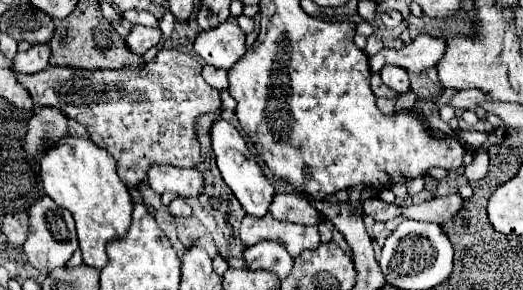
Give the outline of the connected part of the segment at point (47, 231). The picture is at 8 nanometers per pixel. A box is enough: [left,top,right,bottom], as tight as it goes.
[23,196,79,272]

